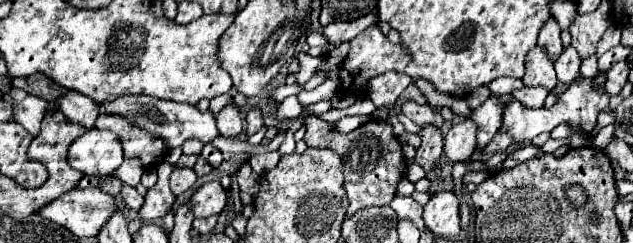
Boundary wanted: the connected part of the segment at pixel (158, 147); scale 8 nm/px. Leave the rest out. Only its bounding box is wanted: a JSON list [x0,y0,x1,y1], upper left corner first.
[95,114,167,168]

